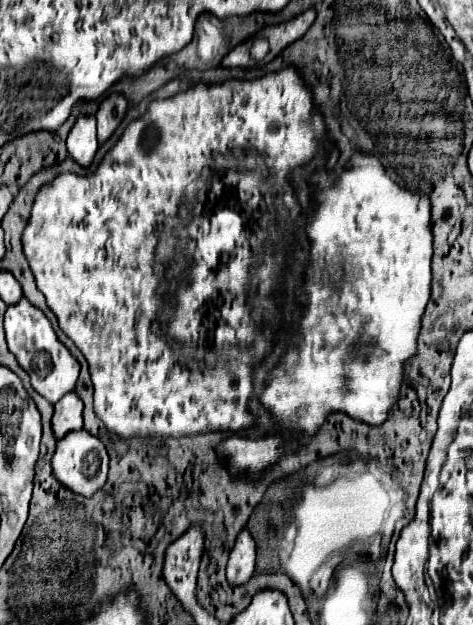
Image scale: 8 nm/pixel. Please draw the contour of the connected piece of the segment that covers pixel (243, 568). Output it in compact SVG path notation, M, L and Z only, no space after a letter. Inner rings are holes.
M244 526L238 532L236 544L230 552L228 570L226 570L228 582L230 584L244 584L254 574L254 564L256 564L256 542L254 542L250 530Z

